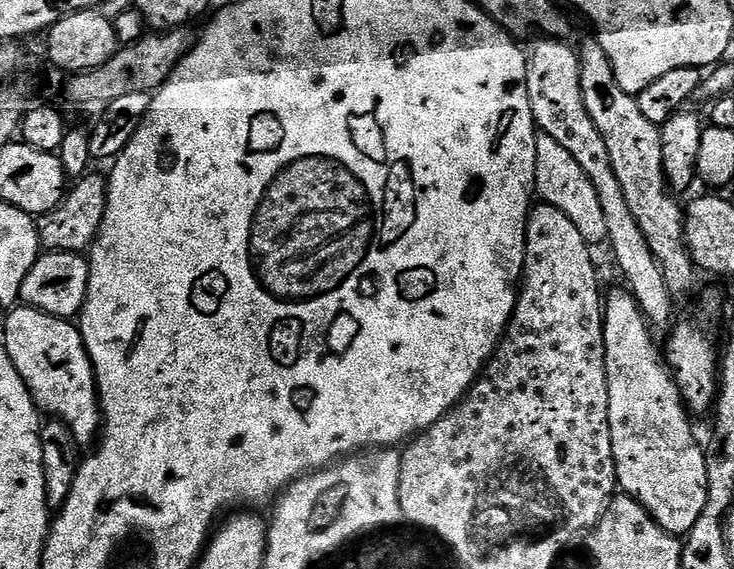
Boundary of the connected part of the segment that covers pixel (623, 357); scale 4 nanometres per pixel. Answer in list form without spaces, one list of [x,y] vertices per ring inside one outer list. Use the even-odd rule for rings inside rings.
[[[619,286],[607,293],[604,308],[604,357],[606,358],[606,382],[610,398],[610,442],[616,463],[616,482],[619,491],[632,496],[662,526],[664,532],[671,532],[680,538],[691,532],[694,522],[702,514],[708,501],[706,482],[705,449],[696,441],[696,432],[688,421],[689,409],[676,385],[671,367],[666,363],[661,349],[652,341],[654,335],[644,311],[628,291]]]

